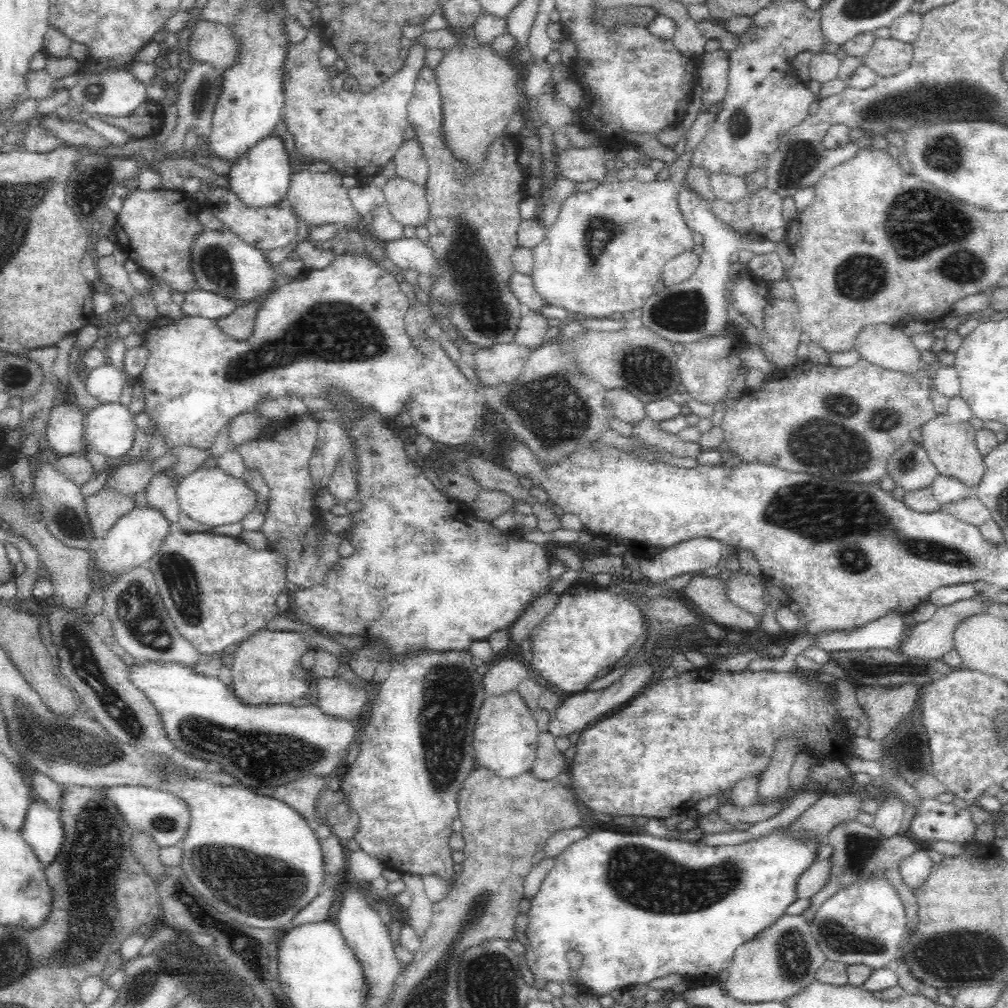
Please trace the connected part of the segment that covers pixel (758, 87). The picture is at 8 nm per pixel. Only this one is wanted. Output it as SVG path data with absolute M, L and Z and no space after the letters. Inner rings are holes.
M803 1L772 3L751 16L749 28L739 35L738 46L729 51L729 86L722 100L722 111L719 111L717 120L707 131L703 142L694 148L691 157L693 166L700 166L709 174L724 172L734 176L746 176L756 168L763 167L766 159L778 148L780 138L788 130L793 129L793 126L808 118L808 109L816 99L807 83L800 82L792 67L792 61L804 50L811 50L815 54L822 53L822 48L828 44L828 39L820 24L819 11L810 10Z

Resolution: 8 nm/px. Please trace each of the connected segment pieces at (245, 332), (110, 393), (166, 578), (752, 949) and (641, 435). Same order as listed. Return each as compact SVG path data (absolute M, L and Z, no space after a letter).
M252 300L248 304L239 304L232 314L214 321L220 325L220 329L225 335L236 340L246 339L252 334L260 302L262 300Z
M110 362L90 369L85 379L88 392L102 404L118 403L125 386L125 375Z
M177 528L169 532L160 549L148 560L165 604L166 611L176 630L202 655L220 653L227 646L243 641L280 614L278 596L290 587L286 579L286 557L270 548L255 550L240 537L224 536L212 532L188 532Z
M784 913L772 926L735 950L733 961L727 968L728 978L722 983L722 988L740 1002L784 1001L810 986L824 961L824 953L812 936L809 921L802 915Z
M642 418L640 422L632 424L632 436L640 441L648 443L653 447L666 450L666 452L677 457L694 457L702 451L700 442L684 442L677 434L668 434L657 427L657 422L648 418Z

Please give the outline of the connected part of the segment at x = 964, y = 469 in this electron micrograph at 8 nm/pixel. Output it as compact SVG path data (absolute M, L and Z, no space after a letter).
M947 413L937 414L921 426L924 448L928 458L938 471L938 474L958 478L968 488L975 488L984 474L984 456L978 451L975 432L978 427L971 421L953 421Z

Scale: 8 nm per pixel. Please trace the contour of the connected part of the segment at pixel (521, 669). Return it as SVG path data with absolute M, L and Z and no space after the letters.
M497 659L488 667L482 681L487 697L500 696L517 690L520 682L530 675L531 669L527 663L515 659Z

